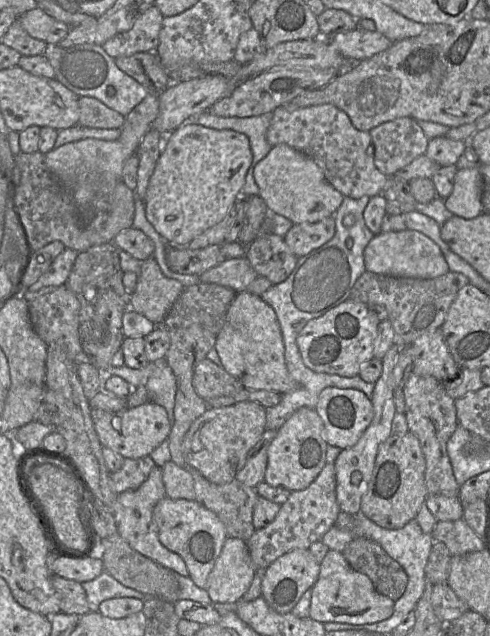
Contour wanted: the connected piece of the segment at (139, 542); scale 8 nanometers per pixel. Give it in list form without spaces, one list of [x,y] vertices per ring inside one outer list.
[[[155,466],[151,470],[148,478],[138,489],[120,493],[112,508],[108,509],[114,517],[117,533],[132,549],[161,566],[181,576],[188,577],[188,570],[183,559],[165,548],[159,541],[157,533],[155,532],[153,508],[156,503],[164,497],[166,497],[166,492],[162,479],[162,469]]]

